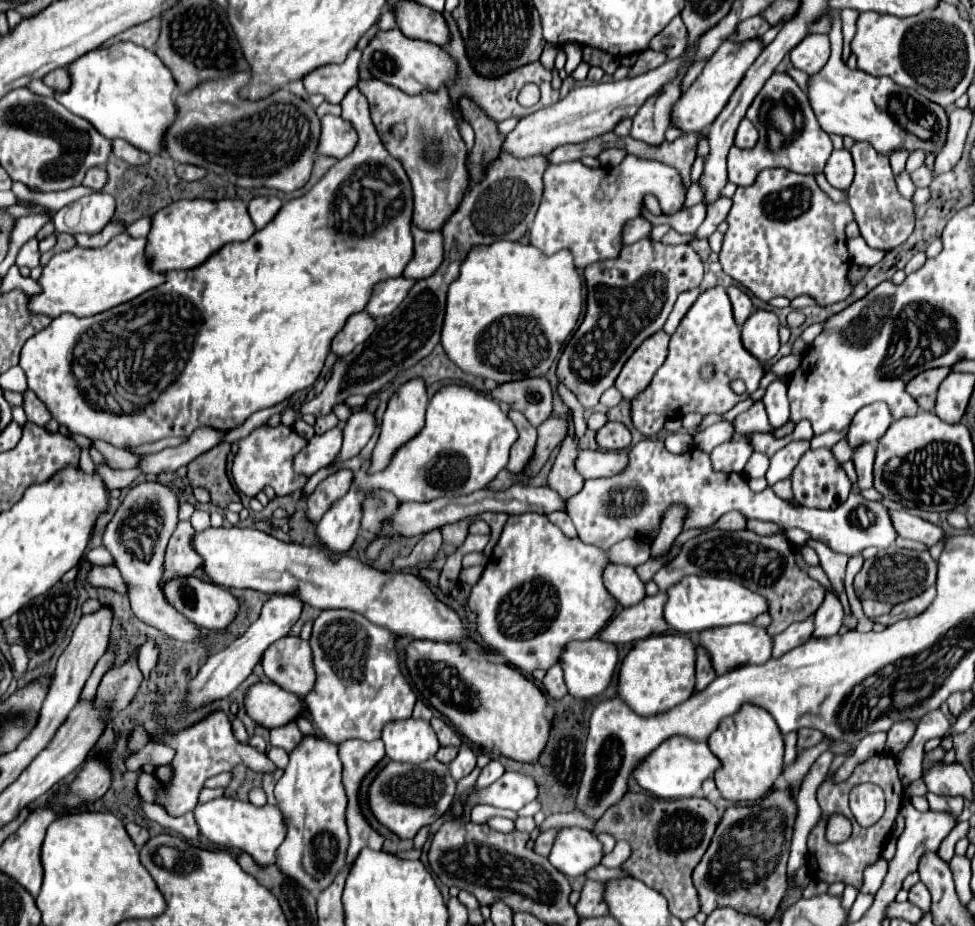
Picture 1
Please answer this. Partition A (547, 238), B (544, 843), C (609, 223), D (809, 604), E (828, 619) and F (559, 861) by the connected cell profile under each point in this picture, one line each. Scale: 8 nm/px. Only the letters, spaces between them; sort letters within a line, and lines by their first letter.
A C
B
D
E
F

